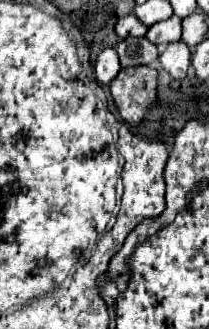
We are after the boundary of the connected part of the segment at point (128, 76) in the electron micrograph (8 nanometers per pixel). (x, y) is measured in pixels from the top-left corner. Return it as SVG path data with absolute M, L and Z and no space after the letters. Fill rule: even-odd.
M148 65L122 69L116 79L110 83L112 97L118 105L118 111L124 121L136 125L140 123L140 105L150 105L156 99L154 79L158 79L158 71ZM154 71L154 75L150 75Z

